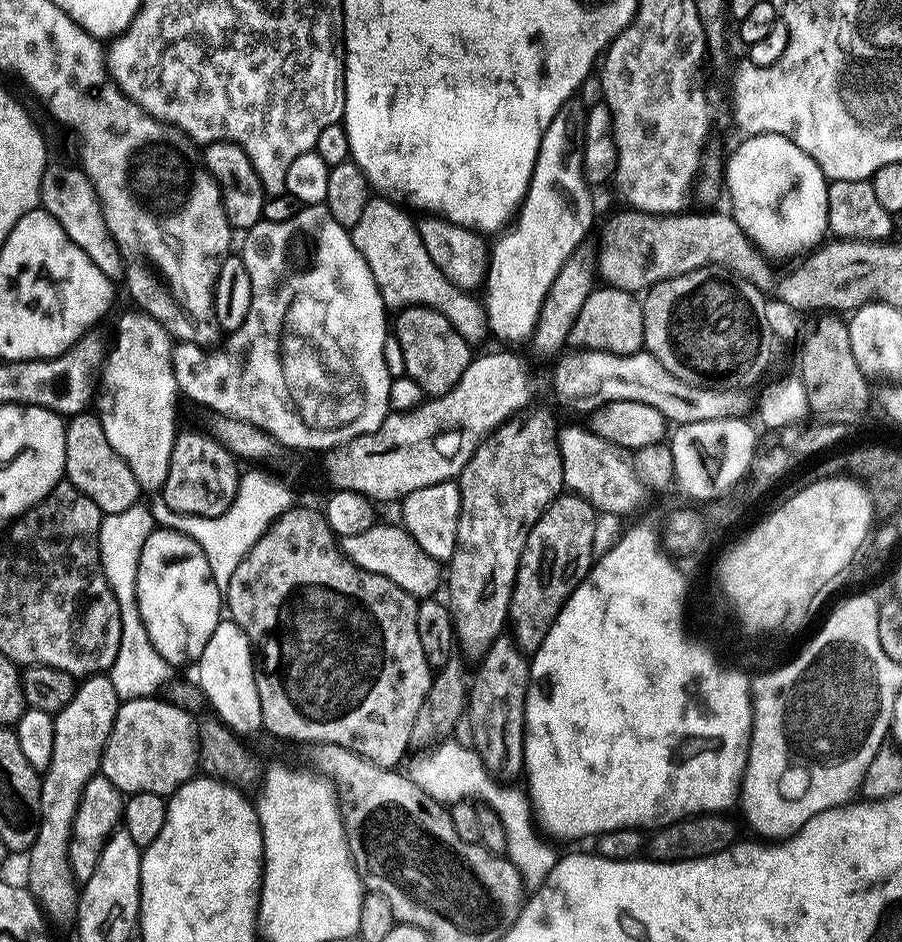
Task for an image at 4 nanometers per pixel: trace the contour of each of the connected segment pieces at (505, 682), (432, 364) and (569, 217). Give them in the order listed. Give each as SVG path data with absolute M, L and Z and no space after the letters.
M501 634L484 653L479 661L480 669L474 672L470 680L468 706L466 709L466 724L472 727L472 740L480 757L484 759L489 772L498 778L521 775L524 772L524 711L530 683L530 660L521 652L519 645L511 635Z
M413 304L399 309L395 313L396 328L394 334L402 346L402 358L406 358L404 371L410 379L418 382L425 397L435 398L445 396L462 378L466 366L474 359L469 341L454 330L454 326L442 313L433 308L426 308L423 304Z
M561 110L544 132L536 155L536 165L532 171L532 181L528 184L528 193L524 195L510 227L495 237L496 245L493 248L491 245L490 248L490 259L486 264L488 297L483 297L482 303L484 313L488 316L488 331L493 337L496 335L500 340L525 341L531 337L536 331L542 302L554 278L560 272L562 265L573 259L575 252L572 251L583 242L584 235L592 224L592 200L588 197L590 188L577 160L577 153L576 156L572 153L572 116L568 110Z

